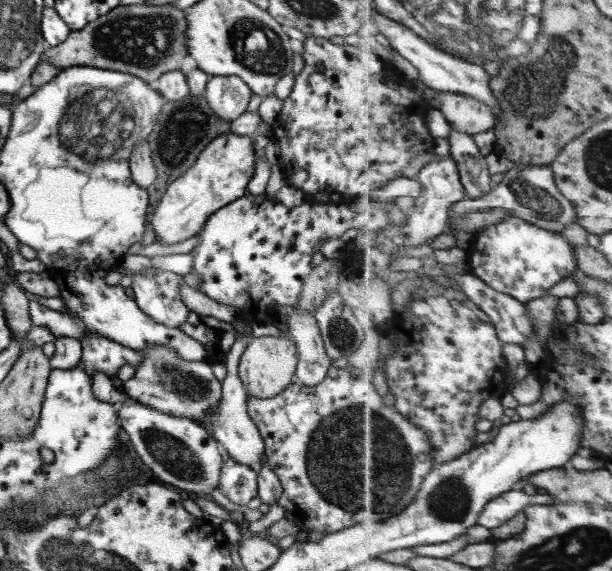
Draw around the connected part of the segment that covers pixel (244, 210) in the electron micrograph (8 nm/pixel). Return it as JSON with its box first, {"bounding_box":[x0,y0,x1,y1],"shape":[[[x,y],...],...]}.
{"bounding_box":[188,193,390,328],"shape":[[[264,193],[246,194],[213,212],[201,227],[200,242],[188,254],[191,258],[191,272],[201,278],[196,289],[217,304],[233,306],[237,310],[235,317],[245,328],[252,323],[271,324],[277,318],[277,306],[289,310],[297,304],[303,280],[312,269],[310,264],[313,253],[318,252],[318,247],[324,240],[348,238],[353,230],[368,226],[378,232],[390,226],[384,198],[375,200],[368,206],[327,205],[306,200],[300,206],[288,208]]]}

